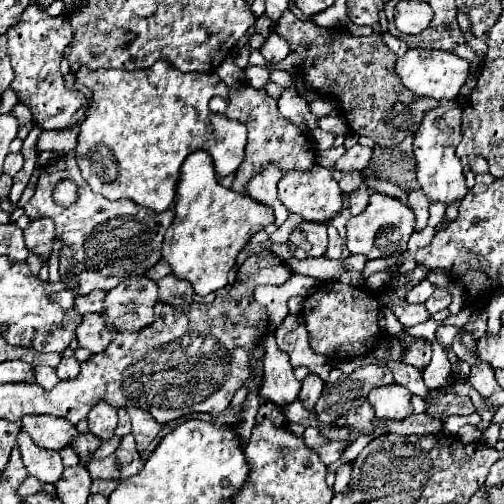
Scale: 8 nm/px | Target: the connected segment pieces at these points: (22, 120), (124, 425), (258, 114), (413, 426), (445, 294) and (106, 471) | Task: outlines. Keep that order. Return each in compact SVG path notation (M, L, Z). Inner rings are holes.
M18 102L14 108L12 108L12 114L16 116L16 120L18 120L18 124L22 126L22 124L28 124L28 122L32 122L32 116L30 116L30 110L28 110L28 106L24 106L22 102Z
M124 408L118 409L118 428L115 430L116 436L126 436L131 433L131 421Z
M240 82L236 88L230 88L228 100L224 100L224 110L220 114L228 116L230 120L238 120L248 126L248 146L246 146L246 156L244 162L236 170L236 178L232 184L234 192L246 194L246 186L254 174L260 174L266 166L274 164L286 174L288 170L312 170L316 166L316 148L308 132L298 128L294 122L286 120L278 112L278 100L268 96L266 90L256 90L248 82Z
M412 414L402 422L388 422L388 428L390 428L390 432L404 434L404 436L410 436L410 434L436 434L436 432L444 430L444 422L434 420L428 414Z
M436 288L436 290L434 290L434 294L424 302L424 306L426 306L426 310L428 310L430 314L436 314L438 310L448 308L448 306L450 306L450 302L452 302L450 292L448 292L448 290L442 290L442 288Z
M108 456L108 458L100 458L100 460L92 460L88 466L88 472L92 478L114 478L118 480L118 458Z

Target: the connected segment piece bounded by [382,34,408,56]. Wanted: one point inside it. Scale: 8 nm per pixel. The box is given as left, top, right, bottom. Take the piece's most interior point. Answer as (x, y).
(398, 46)

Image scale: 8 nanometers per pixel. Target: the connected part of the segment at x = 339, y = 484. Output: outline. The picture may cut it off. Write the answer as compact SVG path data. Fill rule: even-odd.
M344 462L344 466L340 466L340 468L336 470L334 492L346 490L346 486L348 486L348 482L350 482L350 474L352 474L352 462Z

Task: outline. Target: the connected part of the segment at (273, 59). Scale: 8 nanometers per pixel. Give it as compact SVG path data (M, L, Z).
M272 32L272 36L268 36L268 40L264 42L264 46L260 48L262 56L270 62L270 64L278 64L282 62L292 50L290 50L290 44L278 34L278 32Z

